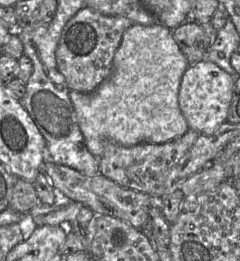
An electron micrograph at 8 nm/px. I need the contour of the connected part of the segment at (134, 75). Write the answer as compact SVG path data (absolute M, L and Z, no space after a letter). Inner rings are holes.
M134 23L130 26L124 32L115 52L109 77L92 93L69 91L77 122L90 153L100 158L103 155L105 144L109 142L123 146L141 143L162 144L184 135L189 126L179 107L178 95L182 76L189 65L170 28L161 23L149 26Z

